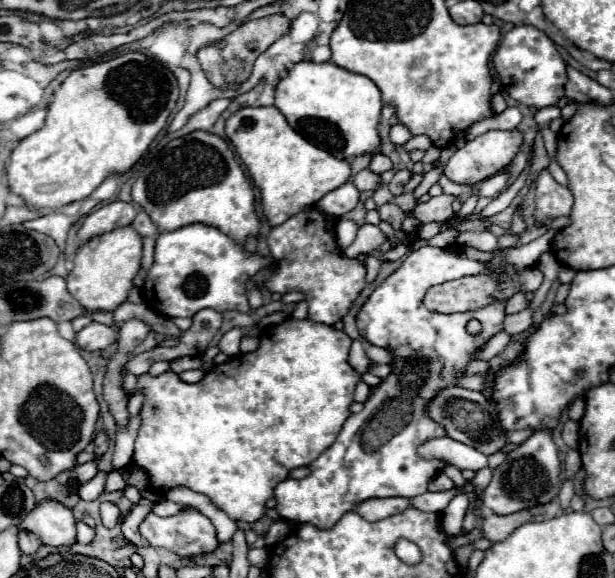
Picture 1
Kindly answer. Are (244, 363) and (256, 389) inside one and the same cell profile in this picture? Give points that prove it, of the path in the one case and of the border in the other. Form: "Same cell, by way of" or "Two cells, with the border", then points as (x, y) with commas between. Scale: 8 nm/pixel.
Same cell, by way of (255, 389)

